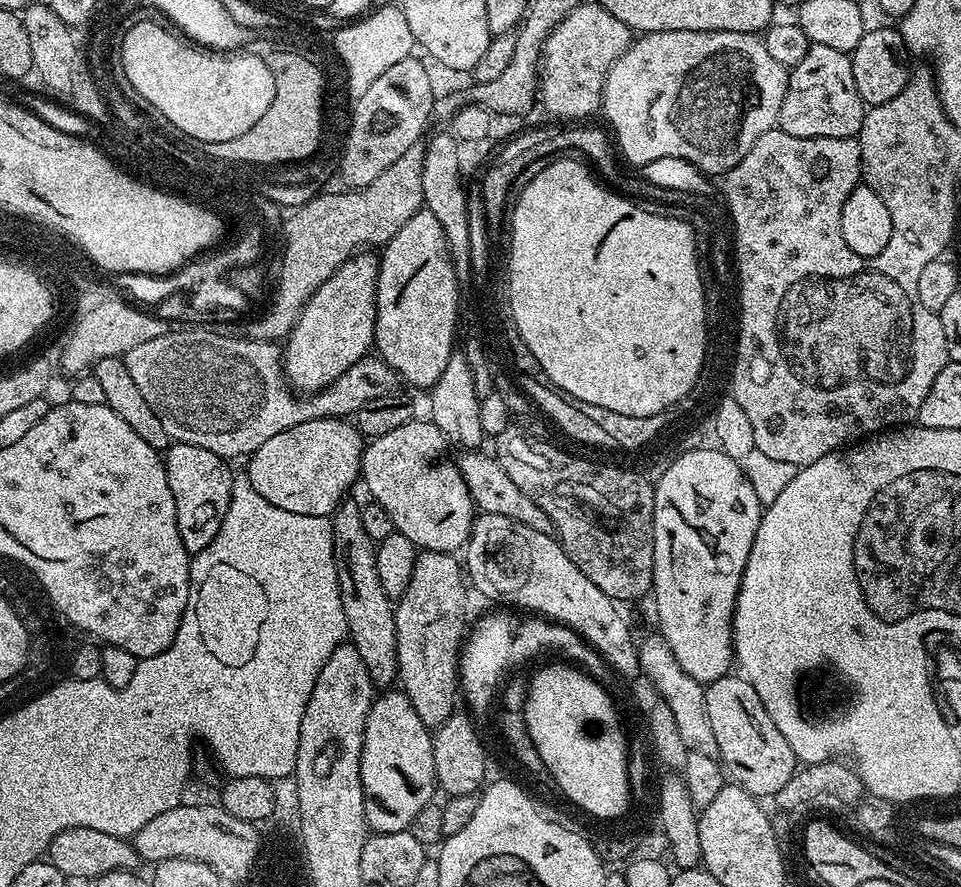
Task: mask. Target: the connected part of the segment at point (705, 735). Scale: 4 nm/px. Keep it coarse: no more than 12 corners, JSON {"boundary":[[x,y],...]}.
{"boundary":[[659,634],[641,639],[640,670],[670,706],[687,751],[719,757],[705,685]]}

